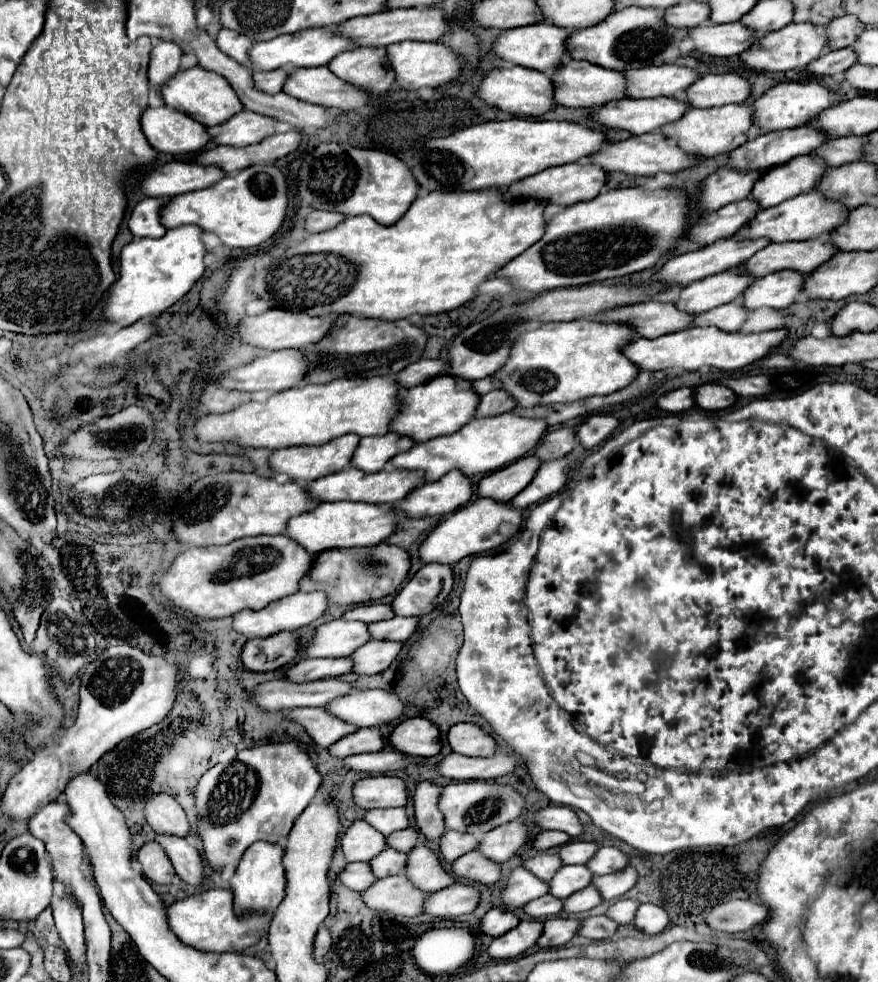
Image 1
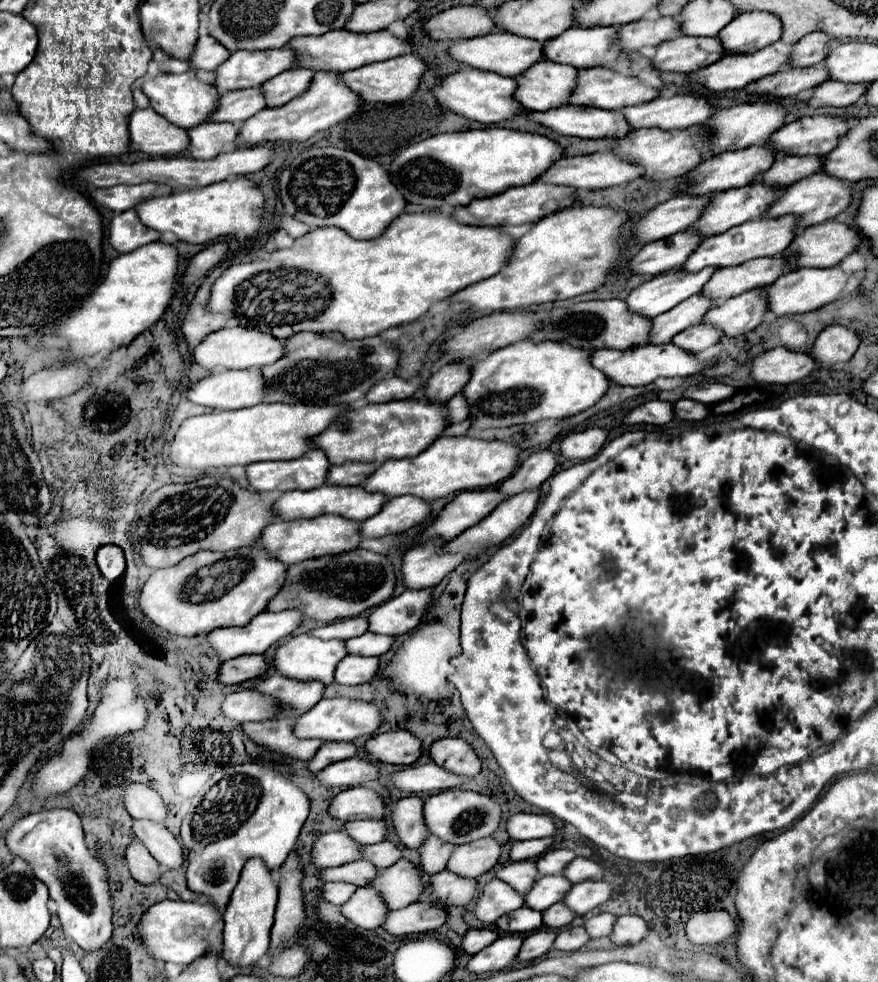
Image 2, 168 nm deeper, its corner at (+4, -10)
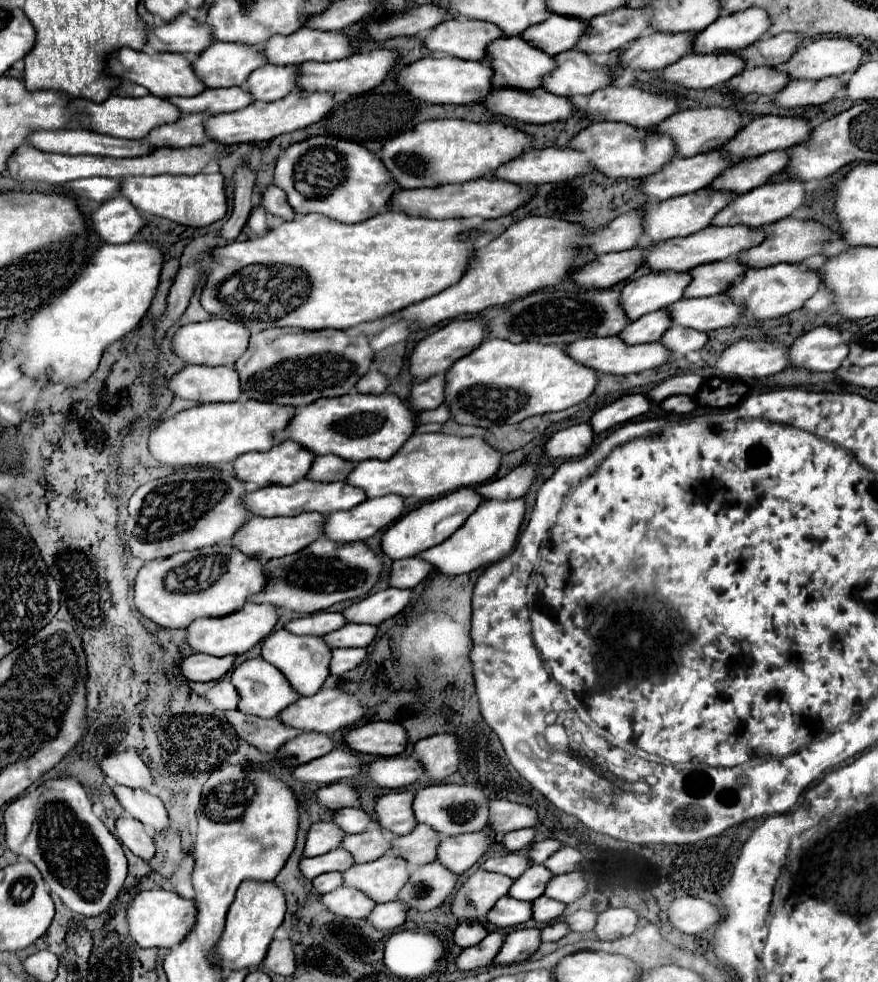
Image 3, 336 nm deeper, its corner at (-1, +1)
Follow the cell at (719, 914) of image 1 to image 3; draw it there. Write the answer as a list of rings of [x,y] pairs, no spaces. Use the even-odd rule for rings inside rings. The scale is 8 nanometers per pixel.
[[[678,897],[668,907],[668,921],[682,933],[696,935],[720,921],[714,905],[698,897]]]

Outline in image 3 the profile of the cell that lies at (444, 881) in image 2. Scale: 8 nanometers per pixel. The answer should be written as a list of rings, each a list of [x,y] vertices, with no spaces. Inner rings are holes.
[[[438,861],[422,865],[400,889],[398,901],[402,901],[408,909],[432,911],[444,903],[456,885],[456,879],[458,877],[452,871],[444,869]]]

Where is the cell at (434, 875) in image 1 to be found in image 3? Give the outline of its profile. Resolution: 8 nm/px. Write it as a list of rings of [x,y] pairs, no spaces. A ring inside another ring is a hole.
[[[384,855],[376,861],[352,865],[342,873],[344,885],[366,893],[374,903],[394,901],[398,889],[408,881],[408,865],[402,857]]]

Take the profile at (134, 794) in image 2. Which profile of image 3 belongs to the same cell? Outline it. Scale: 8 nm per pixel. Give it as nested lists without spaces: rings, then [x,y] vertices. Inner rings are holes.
[[[120,751],[120,753],[106,753],[100,759],[100,769],[108,777],[108,781],[116,785],[126,785],[126,787],[140,787],[150,791],[154,787],[150,769],[144,765],[144,761],[138,757],[136,751]]]

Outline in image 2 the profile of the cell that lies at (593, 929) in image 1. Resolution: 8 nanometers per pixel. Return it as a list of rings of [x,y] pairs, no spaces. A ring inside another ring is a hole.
[[[573,926],[573,928],[567,928],[567,930],[561,930],[557,934],[557,940],[555,940],[555,948],[557,950],[567,950],[567,952],[573,952],[573,950],[579,950],[583,948],[591,938],[587,936],[585,928],[583,926]]]

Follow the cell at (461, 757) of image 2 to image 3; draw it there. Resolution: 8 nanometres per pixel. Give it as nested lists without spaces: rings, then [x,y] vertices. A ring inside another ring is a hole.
[[[432,735],[414,745],[414,757],[422,763],[424,773],[438,781],[452,775],[460,765],[460,751],[454,735]]]

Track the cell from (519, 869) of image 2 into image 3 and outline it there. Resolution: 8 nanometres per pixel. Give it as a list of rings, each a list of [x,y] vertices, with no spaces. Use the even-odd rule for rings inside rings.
[[[508,853],[500,857],[490,857],[482,863],[482,869],[492,871],[492,873],[502,873],[510,879],[516,879],[528,869],[528,857],[526,853]]]

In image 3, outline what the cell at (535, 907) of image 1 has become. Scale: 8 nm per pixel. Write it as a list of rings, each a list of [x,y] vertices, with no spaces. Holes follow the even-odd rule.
[[[502,897],[494,909],[488,913],[488,921],[500,929],[506,927],[516,927],[532,917],[532,903],[528,901],[518,901],[512,897]]]

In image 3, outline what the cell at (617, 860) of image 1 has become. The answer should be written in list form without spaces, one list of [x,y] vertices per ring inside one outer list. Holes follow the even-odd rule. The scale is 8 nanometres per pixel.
[[[560,847],[554,855],[550,855],[544,861],[544,867],[550,869],[550,873],[560,875],[560,873],[570,873],[576,871],[580,861],[582,861],[582,853],[576,847]]]

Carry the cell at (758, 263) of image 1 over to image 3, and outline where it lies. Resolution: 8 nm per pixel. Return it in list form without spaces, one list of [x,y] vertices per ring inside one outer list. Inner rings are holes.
[[[724,259],[698,265],[688,271],[692,281],[684,289],[684,297],[710,297],[724,293],[744,271],[746,267],[738,259]]]

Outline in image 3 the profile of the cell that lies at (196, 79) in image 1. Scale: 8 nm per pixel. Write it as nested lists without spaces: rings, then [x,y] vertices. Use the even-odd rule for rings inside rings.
[[[122,47],[108,57],[106,71],[110,75],[124,79],[124,81],[138,83],[138,85],[146,87],[152,95],[158,95],[162,99],[176,97],[176,95],[194,97],[206,89],[202,85],[202,81],[198,81],[198,77],[194,75],[190,61],[180,53],[152,53],[152,55],[148,55],[146,51],[134,51],[130,47]]]

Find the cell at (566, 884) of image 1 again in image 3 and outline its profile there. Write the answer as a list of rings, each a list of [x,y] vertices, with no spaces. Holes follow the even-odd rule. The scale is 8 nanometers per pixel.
[[[532,865],[522,877],[518,877],[510,891],[508,897],[514,897],[518,901],[534,901],[536,897],[544,895],[546,883],[552,879],[552,873],[544,865]]]

